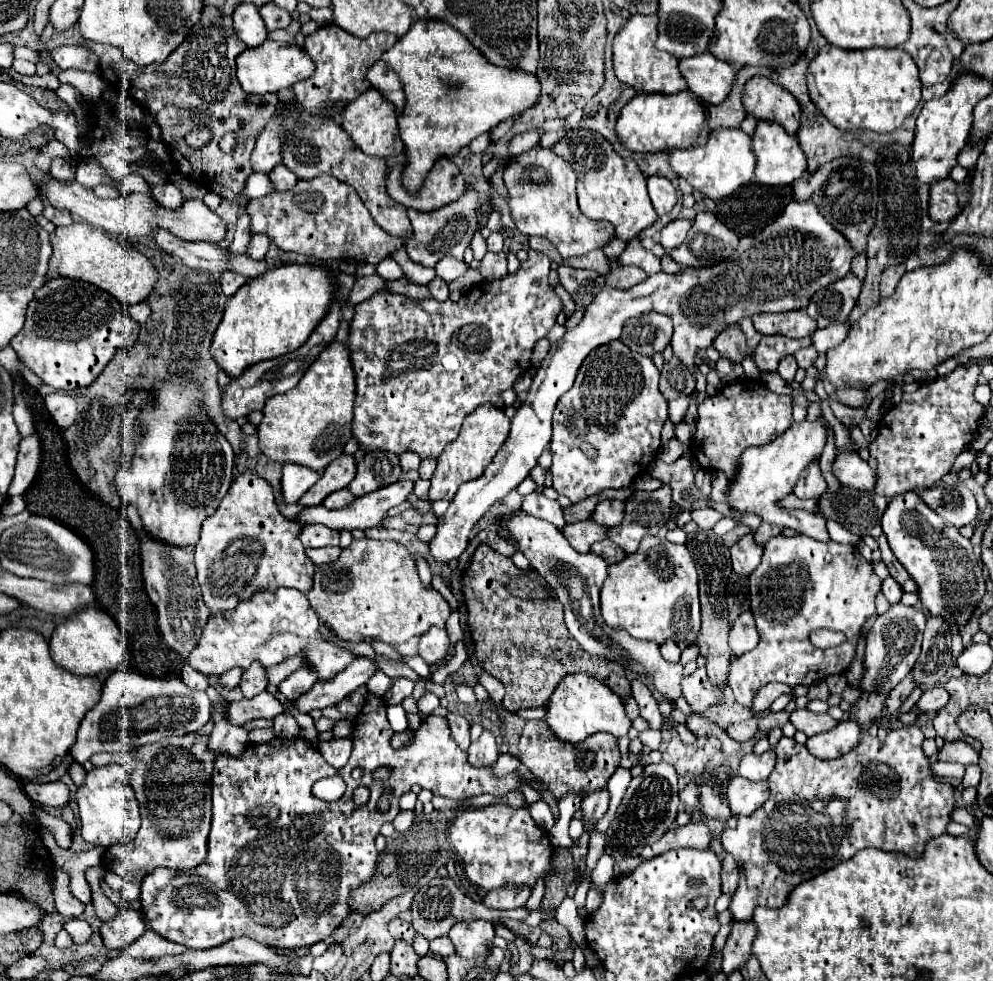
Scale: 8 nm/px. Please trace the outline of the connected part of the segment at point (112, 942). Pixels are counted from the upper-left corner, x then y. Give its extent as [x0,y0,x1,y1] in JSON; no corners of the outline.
[101,907,145,951]

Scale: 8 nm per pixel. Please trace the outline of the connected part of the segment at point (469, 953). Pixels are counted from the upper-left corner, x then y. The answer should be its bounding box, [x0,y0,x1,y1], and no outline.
[449,921,495,959]

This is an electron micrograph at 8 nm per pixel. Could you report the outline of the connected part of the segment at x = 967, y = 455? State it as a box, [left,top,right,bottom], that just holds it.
[953,449,975,473]

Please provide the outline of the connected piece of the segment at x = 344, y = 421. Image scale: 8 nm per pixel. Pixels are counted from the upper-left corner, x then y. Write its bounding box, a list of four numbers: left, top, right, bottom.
[257,341,355,473]

